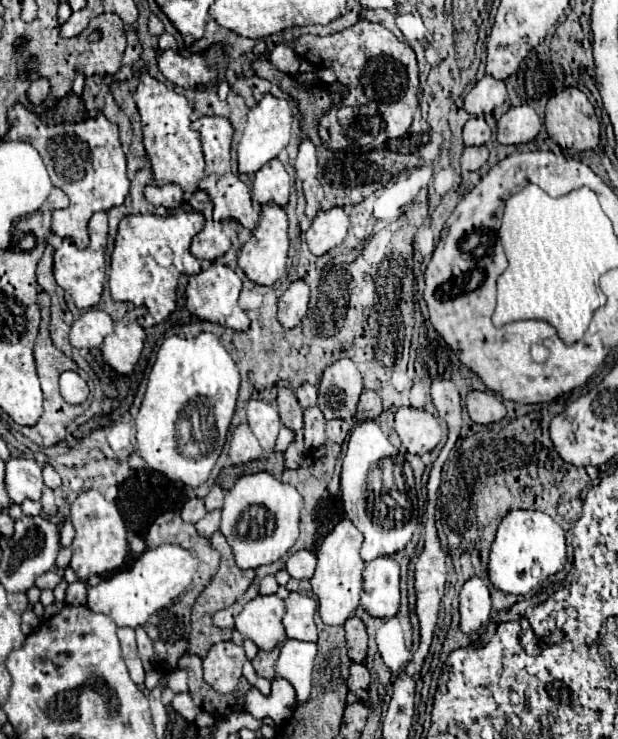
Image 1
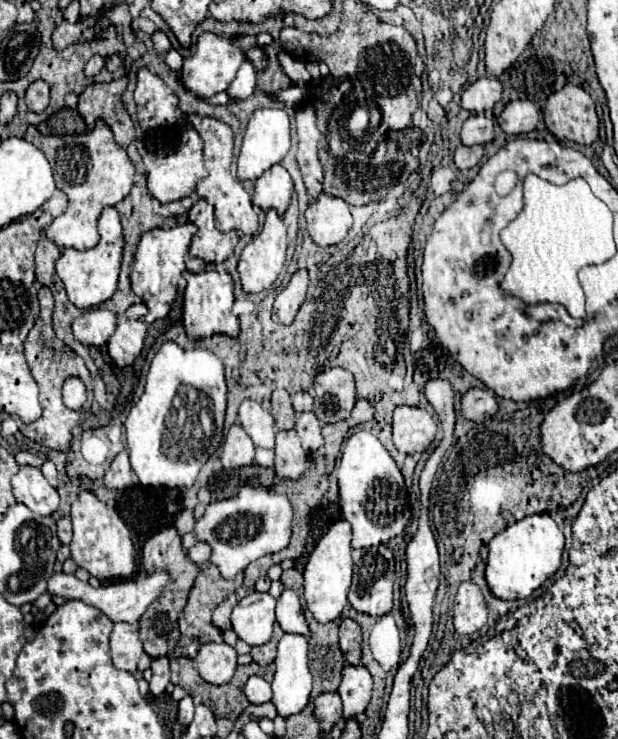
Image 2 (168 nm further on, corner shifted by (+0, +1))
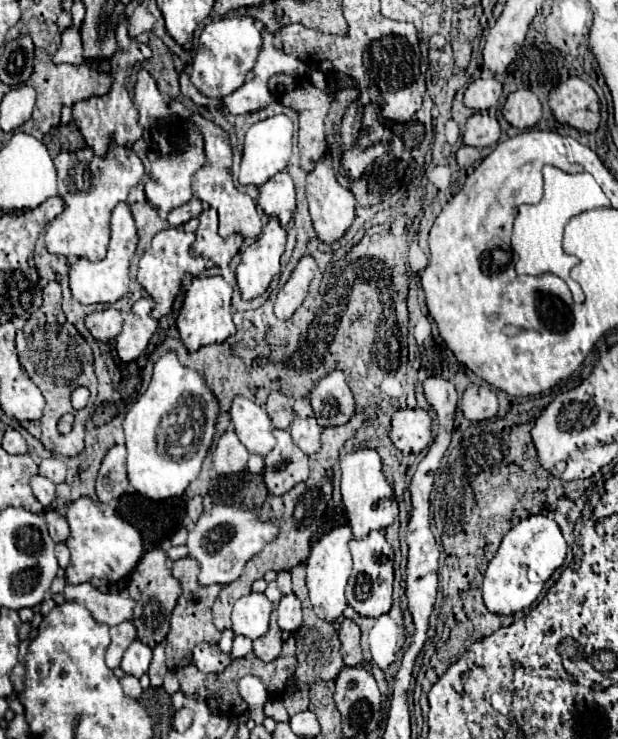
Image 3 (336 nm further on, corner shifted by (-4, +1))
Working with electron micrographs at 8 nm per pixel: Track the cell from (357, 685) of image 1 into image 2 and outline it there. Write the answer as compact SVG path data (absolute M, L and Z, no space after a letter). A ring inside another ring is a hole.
M346 665L342 671L342 683L338 695L344 703L344 719L364 713L372 693L372 675L364 665Z

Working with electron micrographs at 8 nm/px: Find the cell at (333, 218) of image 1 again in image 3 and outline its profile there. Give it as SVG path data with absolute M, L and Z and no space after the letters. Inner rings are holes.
M324 153L316 161L316 167L306 175L306 195L308 195L310 215L312 215L312 223L314 223L318 239L322 239L324 243L338 241L350 229L350 225L354 221L354 205L356 205L356 201L354 201L352 191L342 187L336 181L330 153Z

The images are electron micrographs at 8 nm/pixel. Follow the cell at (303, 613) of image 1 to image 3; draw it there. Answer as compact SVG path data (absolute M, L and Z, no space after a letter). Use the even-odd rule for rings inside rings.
M286 595L278 603L278 627L282 631L296 631L302 625L302 607L296 595Z

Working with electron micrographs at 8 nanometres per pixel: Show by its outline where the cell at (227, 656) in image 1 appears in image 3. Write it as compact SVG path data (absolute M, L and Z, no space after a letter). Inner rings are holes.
M198 643L194 647L194 665L204 673L220 673L230 663L230 655L224 655L218 645Z

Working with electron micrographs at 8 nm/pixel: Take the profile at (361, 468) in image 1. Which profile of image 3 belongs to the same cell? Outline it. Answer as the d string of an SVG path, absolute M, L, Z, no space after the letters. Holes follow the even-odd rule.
M358 449L348 453L342 463L342 502L352 535L356 539L366 537L372 529L386 529L398 515L398 503L392 487L382 475L382 463L374 449Z

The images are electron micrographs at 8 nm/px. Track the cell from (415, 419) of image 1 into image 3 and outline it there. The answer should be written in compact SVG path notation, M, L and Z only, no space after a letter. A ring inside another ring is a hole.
M398 409L392 415L390 441L404 455L418 455L432 439L432 421L424 409Z

